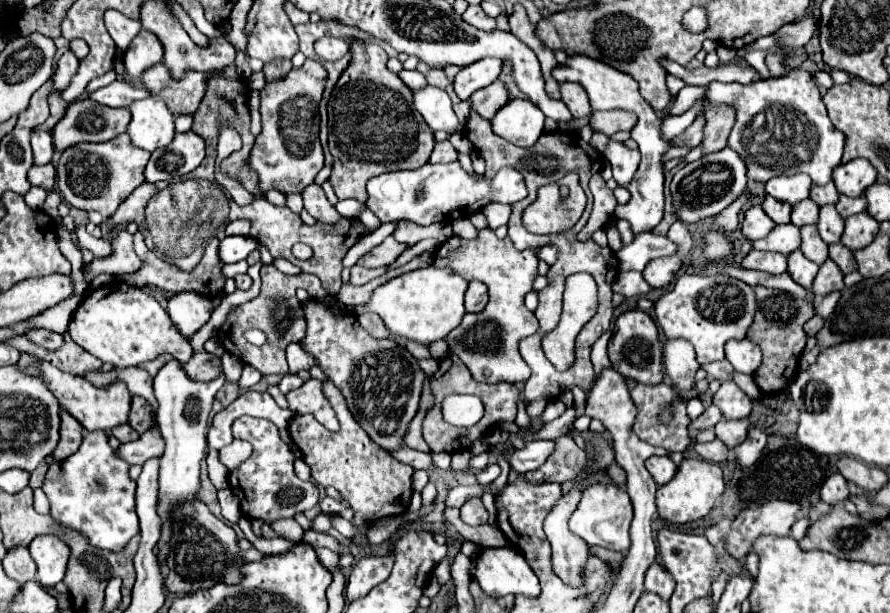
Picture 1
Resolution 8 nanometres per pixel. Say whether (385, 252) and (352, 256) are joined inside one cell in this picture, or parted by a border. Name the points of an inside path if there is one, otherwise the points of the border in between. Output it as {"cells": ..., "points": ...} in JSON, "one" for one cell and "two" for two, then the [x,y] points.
{"cells":"two","points":[[357,264],[361,256],[370,252],[385,238],[392,235]]}

